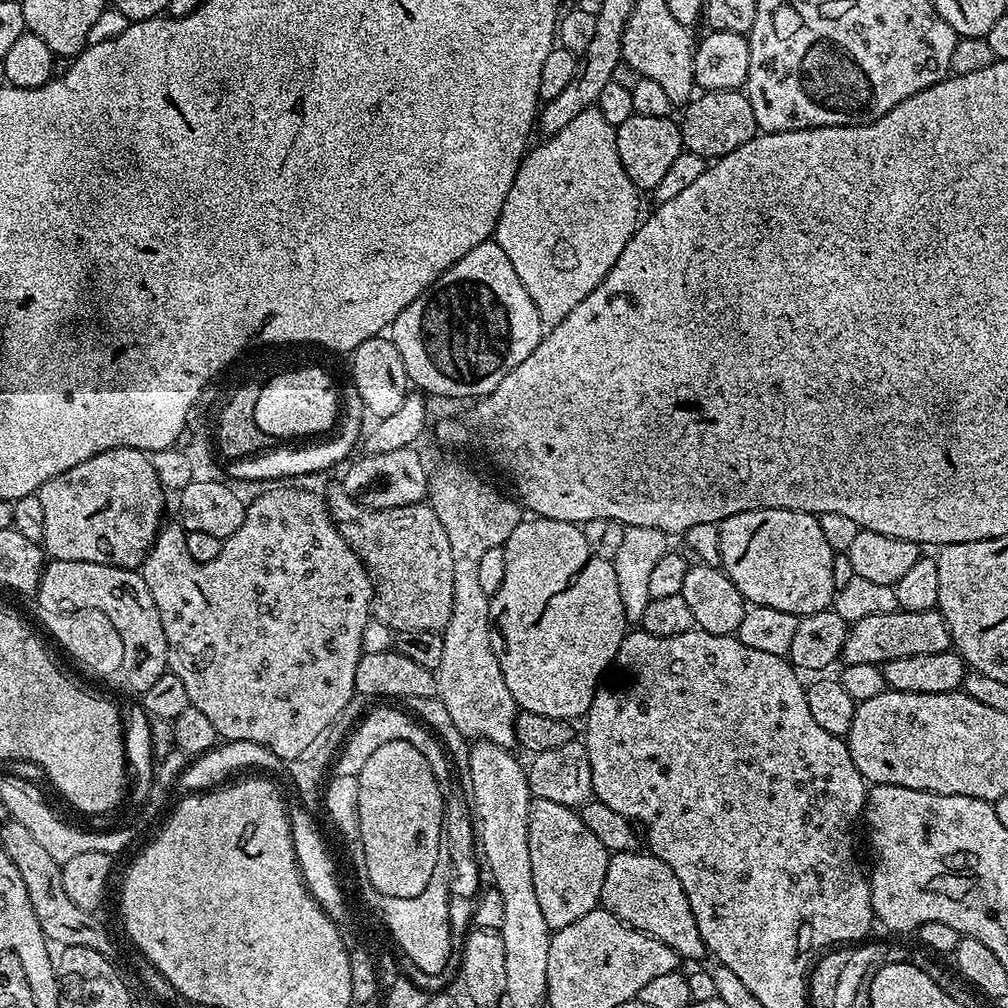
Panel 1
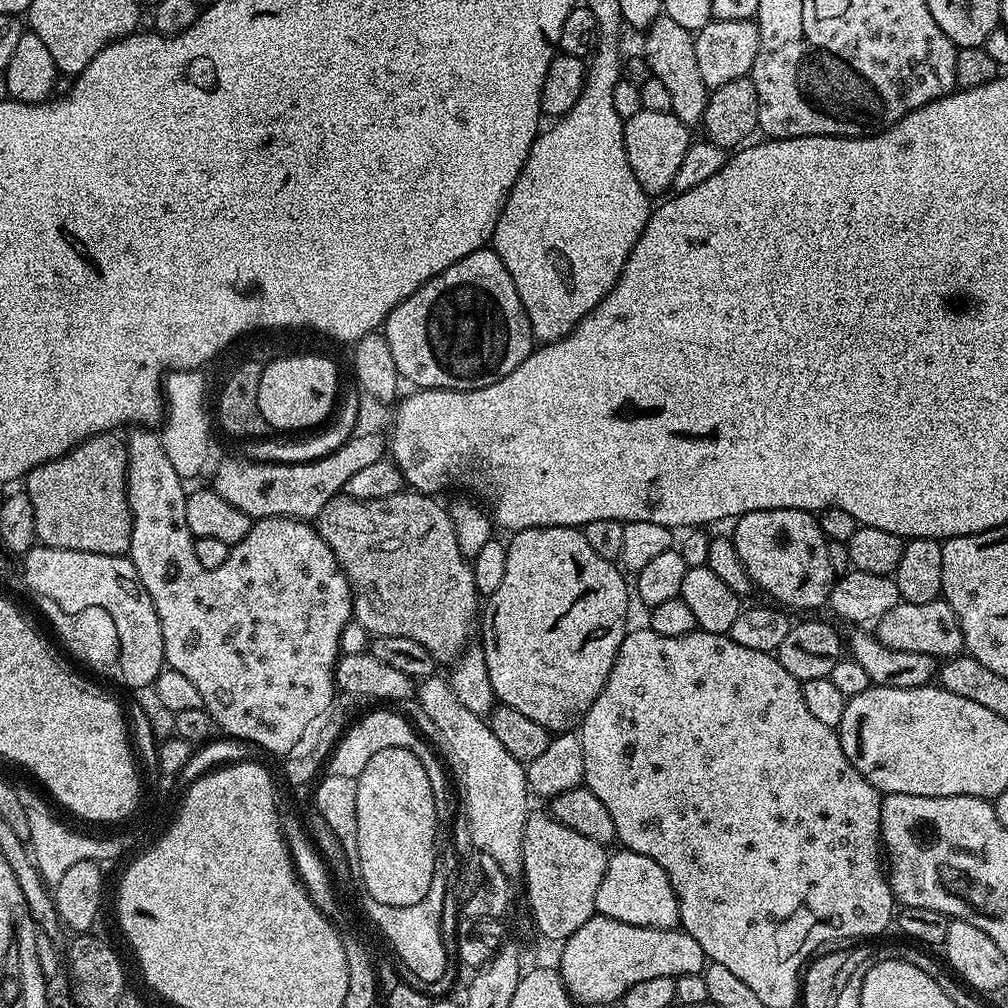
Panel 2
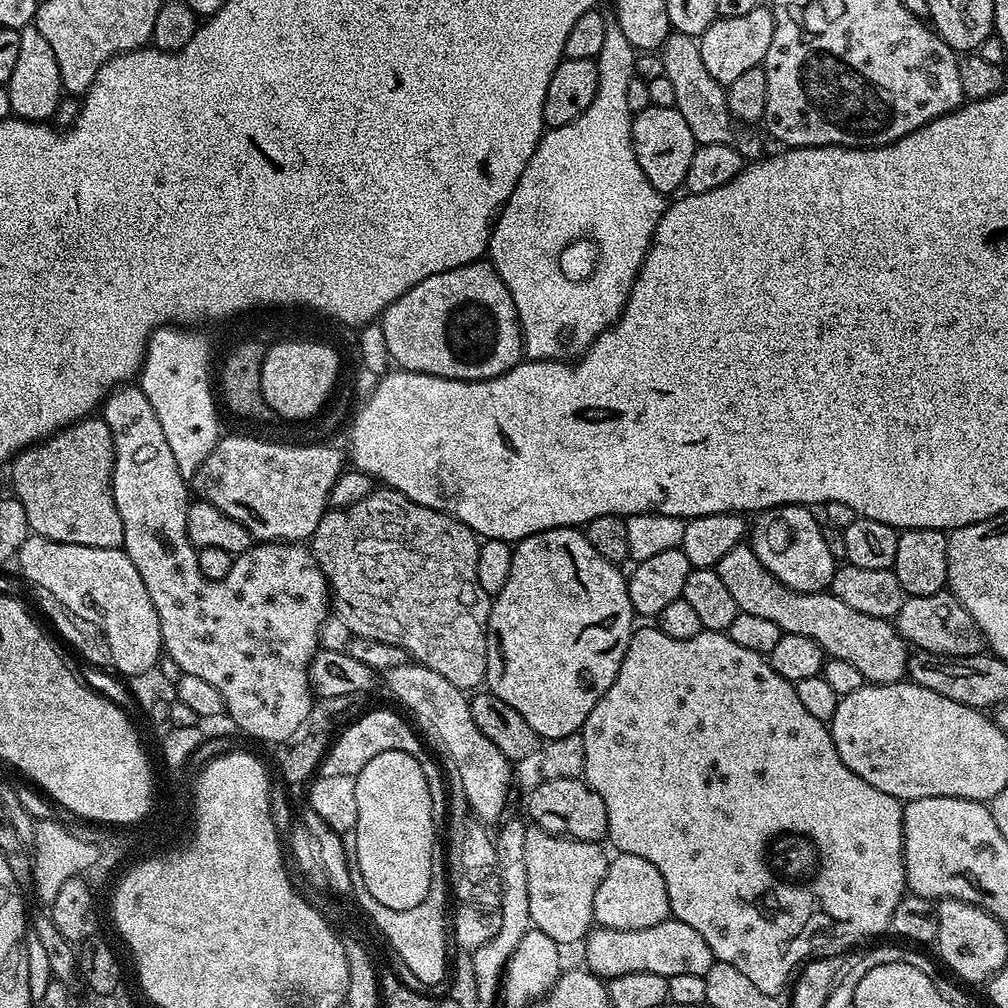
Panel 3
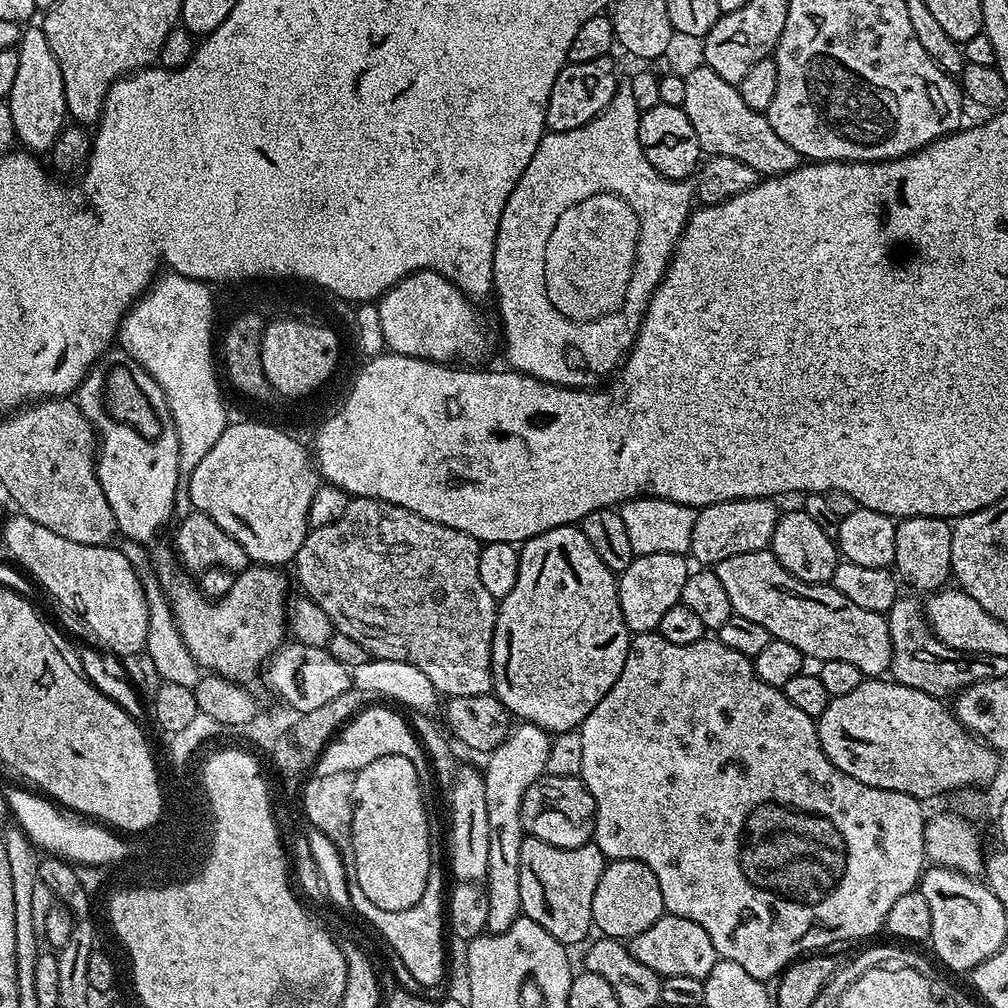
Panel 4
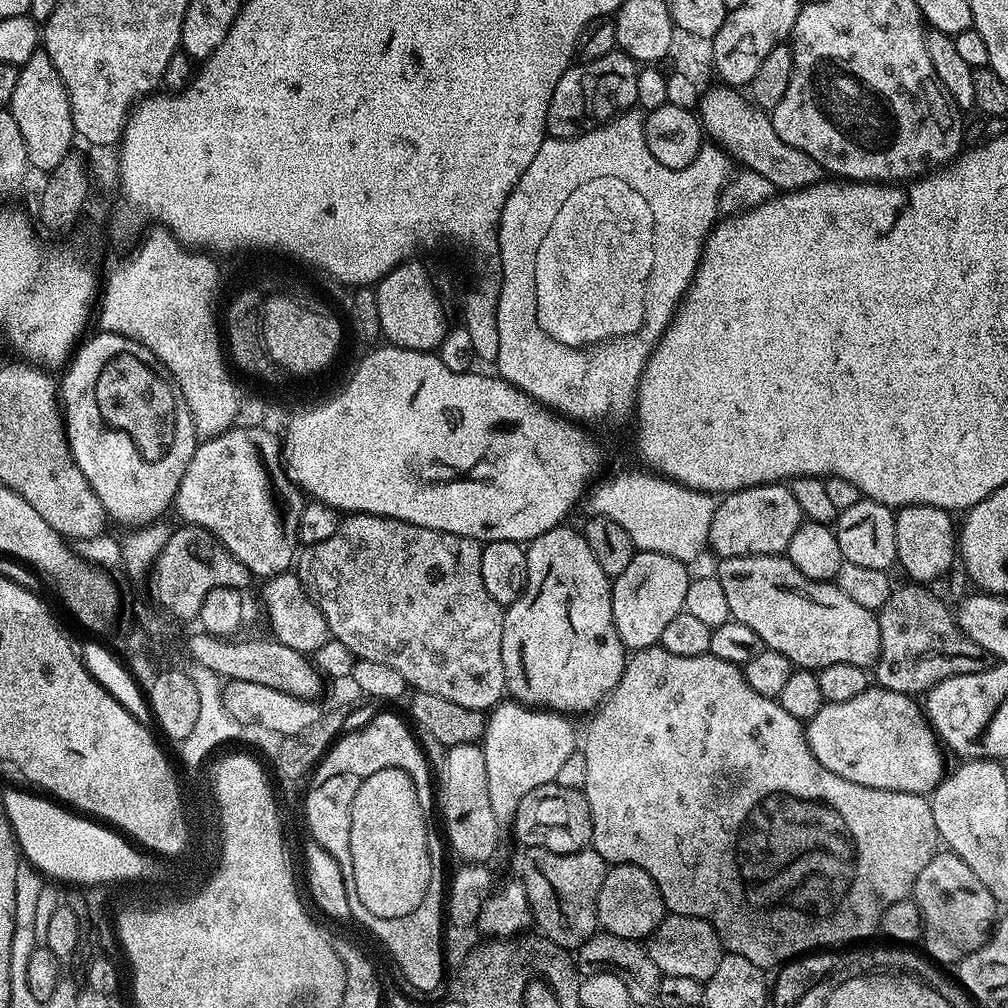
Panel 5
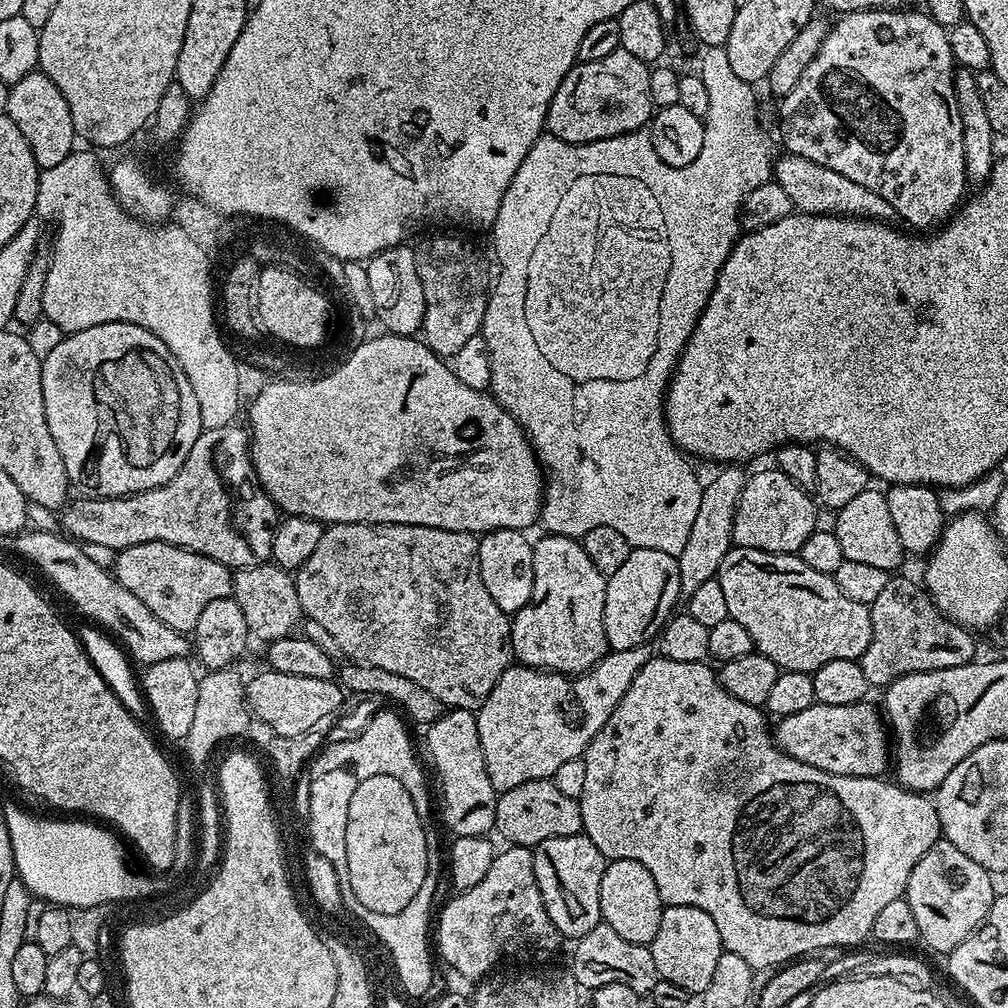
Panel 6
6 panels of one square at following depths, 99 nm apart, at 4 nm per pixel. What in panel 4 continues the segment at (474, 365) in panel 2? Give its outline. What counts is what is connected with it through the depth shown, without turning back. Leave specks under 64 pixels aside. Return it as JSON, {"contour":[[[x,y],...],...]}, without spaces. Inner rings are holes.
{"contour":[[[411,272],[393,288],[388,289],[379,301],[378,318],[382,322],[382,338],[389,353],[410,358],[432,360],[435,364],[448,364],[460,360],[476,360],[488,348],[488,336],[480,325],[477,305],[464,291],[447,280],[441,272]]]}

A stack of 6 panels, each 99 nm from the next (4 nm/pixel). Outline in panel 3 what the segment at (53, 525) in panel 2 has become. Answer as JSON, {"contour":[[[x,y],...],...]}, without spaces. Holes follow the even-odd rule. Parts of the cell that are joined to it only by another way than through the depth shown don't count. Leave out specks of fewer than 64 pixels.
{"contour":[[[85,418],[76,424],[70,424],[67,428],[60,429],[55,436],[49,436],[47,440],[41,440],[39,444],[31,444],[29,448],[17,454],[11,461],[12,468],[12,492],[11,495],[18,502],[22,502],[22,510],[26,510],[26,522],[29,529],[35,535],[42,538],[50,538],[54,542],[70,542],[74,546],[98,546],[99,548],[119,548],[124,543],[122,534],[122,517],[118,514],[118,506],[114,506],[114,494],[112,493],[112,471],[116,461],[116,447],[114,438],[110,434],[110,426],[102,418]]]}

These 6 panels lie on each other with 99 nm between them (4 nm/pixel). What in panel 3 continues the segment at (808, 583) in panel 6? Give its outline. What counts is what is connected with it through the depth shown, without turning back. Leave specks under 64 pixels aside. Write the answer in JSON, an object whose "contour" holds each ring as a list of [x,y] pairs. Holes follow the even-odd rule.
{"contour":[[[744,542],[734,546],[726,555],[716,563],[715,567],[718,578],[722,578],[726,590],[730,590],[734,598],[737,609],[746,614],[755,614],[761,618],[767,618],[778,626],[781,633],[802,634],[802,638],[814,638],[818,646],[822,646],[825,657],[843,658],[850,662],[870,684],[899,684],[908,676],[908,657],[910,655],[909,645],[905,644],[904,639],[896,630],[895,623],[883,620],[882,618],[870,618],[870,614],[861,614],[859,610],[853,610],[851,606],[846,606],[842,598],[827,592],[799,592],[790,590],[762,562],[758,562],[758,554]]]}

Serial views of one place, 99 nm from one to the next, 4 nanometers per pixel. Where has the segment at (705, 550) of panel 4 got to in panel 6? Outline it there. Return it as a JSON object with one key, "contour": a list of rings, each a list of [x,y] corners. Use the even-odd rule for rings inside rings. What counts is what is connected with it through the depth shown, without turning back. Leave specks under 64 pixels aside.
{"contour":[[[769,466],[765,472],[756,472],[747,477],[744,489],[738,502],[738,510],[734,514],[734,526],[732,527],[732,543],[737,548],[749,548],[750,550],[766,550],[767,552],[799,553],[800,547],[810,538],[810,534],[817,531],[816,508],[818,504],[810,495],[810,492],[800,485],[796,485],[779,468]]]}

